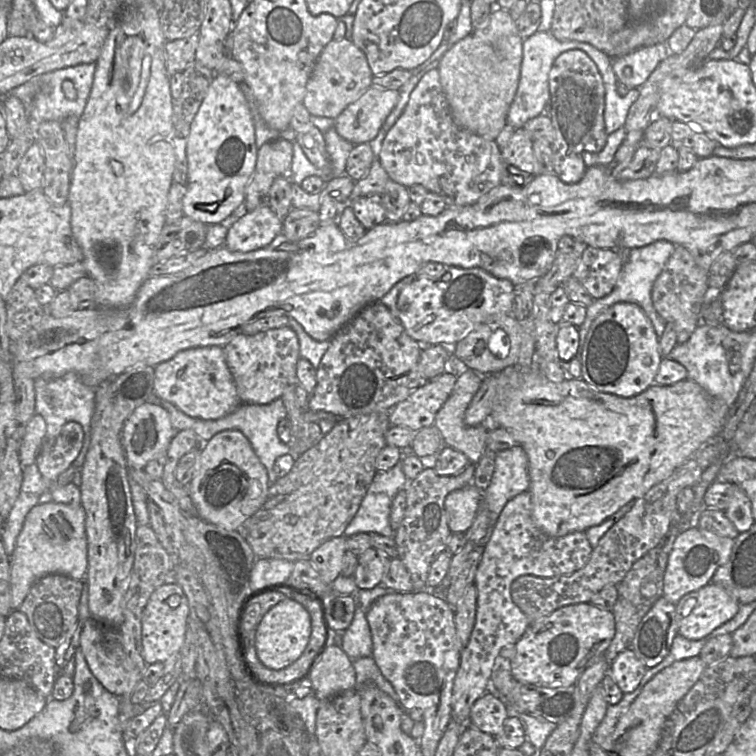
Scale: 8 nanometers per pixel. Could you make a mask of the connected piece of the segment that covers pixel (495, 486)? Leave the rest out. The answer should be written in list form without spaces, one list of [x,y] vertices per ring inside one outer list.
[[[521,446],[496,454],[491,484],[484,491],[484,504],[490,513],[492,527],[507,502],[529,490],[529,481],[528,457]]]

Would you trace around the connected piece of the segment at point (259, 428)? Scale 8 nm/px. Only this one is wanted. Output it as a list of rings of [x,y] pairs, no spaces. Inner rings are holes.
[[[281,398],[268,404],[241,404],[233,412],[215,420],[190,417],[168,401],[162,400],[161,406],[168,411],[172,427],[175,431],[192,429],[203,442],[210,440],[214,435],[224,430],[241,431],[247,437],[256,455],[267,469],[270,485],[278,479],[278,475],[274,472],[276,459],[286,454],[293,455],[296,458],[296,455],[291,452],[289,445],[279,438],[277,432],[279,422],[287,418],[287,411]]]

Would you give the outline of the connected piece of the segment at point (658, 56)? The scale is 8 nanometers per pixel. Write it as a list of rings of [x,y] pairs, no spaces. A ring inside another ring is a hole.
[[[666,42],[641,47],[619,58],[612,58],[612,69],[618,82],[639,89],[651,73],[673,52]]]

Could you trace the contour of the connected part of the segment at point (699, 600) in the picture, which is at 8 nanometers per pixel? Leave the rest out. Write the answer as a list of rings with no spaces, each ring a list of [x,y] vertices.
[[[712,582],[690,592],[675,604],[678,635],[688,640],[705,638],[732,619],[740,605],[723,587]]]

